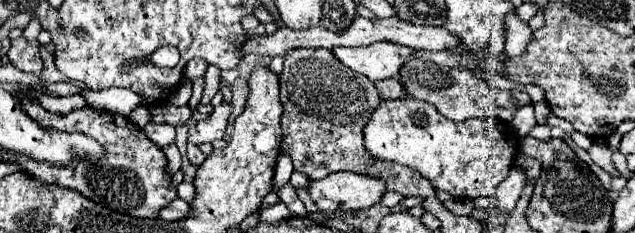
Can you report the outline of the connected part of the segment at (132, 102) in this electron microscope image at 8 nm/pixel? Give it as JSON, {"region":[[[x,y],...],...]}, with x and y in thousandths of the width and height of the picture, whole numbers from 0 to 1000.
{"region":[[[124,382],[124,408],[150,468],[165,468],[175,485],[187,485],[200,502],[206,468],[219,459],[219,408],[200,391],[200,382],[169,382],[159,399],[146,399],[140,382]]]}

